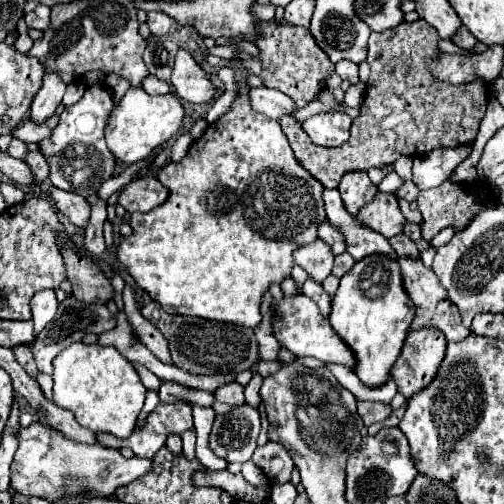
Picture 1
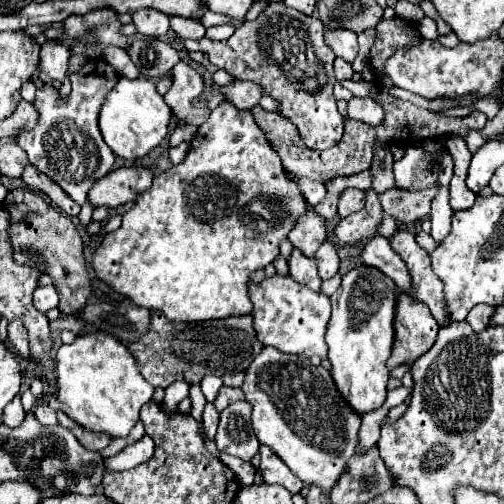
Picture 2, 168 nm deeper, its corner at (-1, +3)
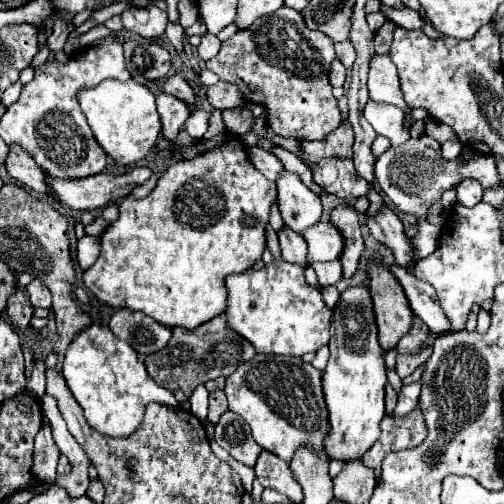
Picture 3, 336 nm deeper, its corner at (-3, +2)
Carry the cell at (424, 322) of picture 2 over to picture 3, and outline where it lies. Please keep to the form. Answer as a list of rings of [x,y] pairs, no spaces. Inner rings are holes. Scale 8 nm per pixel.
[[[380,256],[370,258],[366,272],[370,276],[368,288],[374,298],[374,318],[378,326],[378,342],[382,350],[394,348],[400,338],[412,328],[414,312],[396,276],[382,264]]]

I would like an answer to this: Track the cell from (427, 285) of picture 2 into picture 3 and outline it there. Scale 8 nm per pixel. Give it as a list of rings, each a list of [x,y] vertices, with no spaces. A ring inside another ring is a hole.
[[[382,206],[374,218],[366,218],[366,226],[380,244],[388,246],[394,252],[396,262],[402,268],[410,266],[412,256],[414,256],[410,250],[410,240],[404,234],[404,226],[400,218],[388,206]]]

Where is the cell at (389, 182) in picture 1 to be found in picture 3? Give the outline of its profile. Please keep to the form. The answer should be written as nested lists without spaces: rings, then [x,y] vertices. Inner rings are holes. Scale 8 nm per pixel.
[[[426,134],[420,138],[410,138],[408,142],[400,144],[400,146],[390,146],[384,154],[380,154],[378,162],[374,164],[374,174],[376,174],[380,188],[390,198],[390,202],[394,202],[394,206],[398,206],[398,210],[416,216],[418,234],[414,238],[410,238],[412,250],[414,250],[414,262],[412,264],[430,256],[438,246],[440,226],[428,224],[426,214],[428,214],[428,208],[440,200],[444,190],[458,186],[464,178],[474,178],[484,188],[490,188],[490,186],[496,186],[498,182],[502,182],[502,178],[496,172],[494,158],[490,154],[478,154],[476,152],[466,162],[444,160],[440,154],[440,142],[426,136]]]

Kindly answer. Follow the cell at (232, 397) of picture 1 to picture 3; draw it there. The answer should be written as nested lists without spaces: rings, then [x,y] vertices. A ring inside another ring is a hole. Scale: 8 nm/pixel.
[[[216,390],[216,392],[210,392],[210,406],[208,406],[208,420],[212,424],[218,422],[220,414],[224,414],[228,410],[228,402],[226,402],[226,394],[224,390]]]

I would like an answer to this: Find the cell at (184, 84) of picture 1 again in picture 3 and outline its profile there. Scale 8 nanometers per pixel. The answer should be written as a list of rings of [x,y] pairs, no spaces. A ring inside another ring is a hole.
[[[158,94],[156,106],[158,106],[160,122],[162,122],[164,140],[168,140],[170,144],[176,144],[176,136],[184,128],[186,118],[190,116],[190,108],[182,100],[170,94]]]

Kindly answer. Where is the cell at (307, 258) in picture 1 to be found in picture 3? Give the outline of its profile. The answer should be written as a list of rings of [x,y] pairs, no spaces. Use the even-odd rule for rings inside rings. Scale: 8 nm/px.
[[[282,170],[276,182],[276,190],[280,214],[286,226],[302,234],[306,228],[314,226],[314,222],[320,220],[322,216],[320,198],[308,186],[302,184],[298,174]]]

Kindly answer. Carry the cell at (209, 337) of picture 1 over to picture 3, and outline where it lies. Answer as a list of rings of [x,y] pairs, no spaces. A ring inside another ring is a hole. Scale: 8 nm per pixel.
[[[218,314],[194,330],[174,328],[172,340],[168,342],[168,346],[162,352],[146,356],[144,364],[146,364],[150,378],[158,386],[162,386],[170,392],[182,390],[186,396],[190,396],[196,386],[200,386],[208,380],[214,380],[218,376],[224,376],[224,378],[230,376],[242,362],[246,362],[254,356],[256,356],[254,346],[246,338],[242,338],[240,334],[232,332],[226,326],[224,314]]]

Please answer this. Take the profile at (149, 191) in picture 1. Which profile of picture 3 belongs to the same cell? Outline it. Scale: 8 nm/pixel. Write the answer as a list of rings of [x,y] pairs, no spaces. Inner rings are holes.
[[[136,166],[132,168],[130,172],[122,174],[122,176],[110,176],[110,174],[94,174],[90,178],[50,178],[46,172],[44,172],[44,178],[46,178],[46,184],[48,184],[48,190],[66,206],[74,208],[74,210],[98,210],[98,208],[104,208],[106,204],[110,202],[120,202],[128,192],[132,192],[136,186],[144,184],[148,178],[150,178],[150,168],[148,166]]]

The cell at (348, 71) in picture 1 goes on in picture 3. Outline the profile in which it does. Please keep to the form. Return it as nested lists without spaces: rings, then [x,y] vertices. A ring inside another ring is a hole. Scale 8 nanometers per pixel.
[[[332,60],[332,64],[330,64],[330,84],[342,86],[344,80],[346,80],[346,68],[342,66],[340,60]]]

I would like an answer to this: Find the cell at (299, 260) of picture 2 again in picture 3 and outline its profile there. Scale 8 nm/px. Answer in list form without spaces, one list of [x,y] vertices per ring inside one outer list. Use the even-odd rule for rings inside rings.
[[[284,226],[278,232],[278,240],[280,240],[280,250],[282,250],[282,258],[284,260],[308,266],[308,260],[306,260],[306,242],[304,242],[304,238],[298,232],[288,230],[288,226]]]

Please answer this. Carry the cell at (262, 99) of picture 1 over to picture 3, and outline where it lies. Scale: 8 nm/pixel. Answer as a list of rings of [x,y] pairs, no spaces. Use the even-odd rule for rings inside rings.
[[[216,82],[214,86],[210,86],[206,90],[206,98],[218,110],[238,108],[242,104],[242,94],[240,94],[238,86],[230,84],[230,82]]]

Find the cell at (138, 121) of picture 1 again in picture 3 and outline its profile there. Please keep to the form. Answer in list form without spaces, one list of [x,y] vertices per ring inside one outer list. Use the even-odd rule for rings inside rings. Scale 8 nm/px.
[[[108,78],[106,82],[100,82],[94,88],[82,88],[78,92],[78,104],[86,116],[86,122],[96,142],[118,166],[130,166],[142,160],[160,136],[162,124],[156,112],[154,94],[148,86],[142,86],[132,78],[126,82]]]

